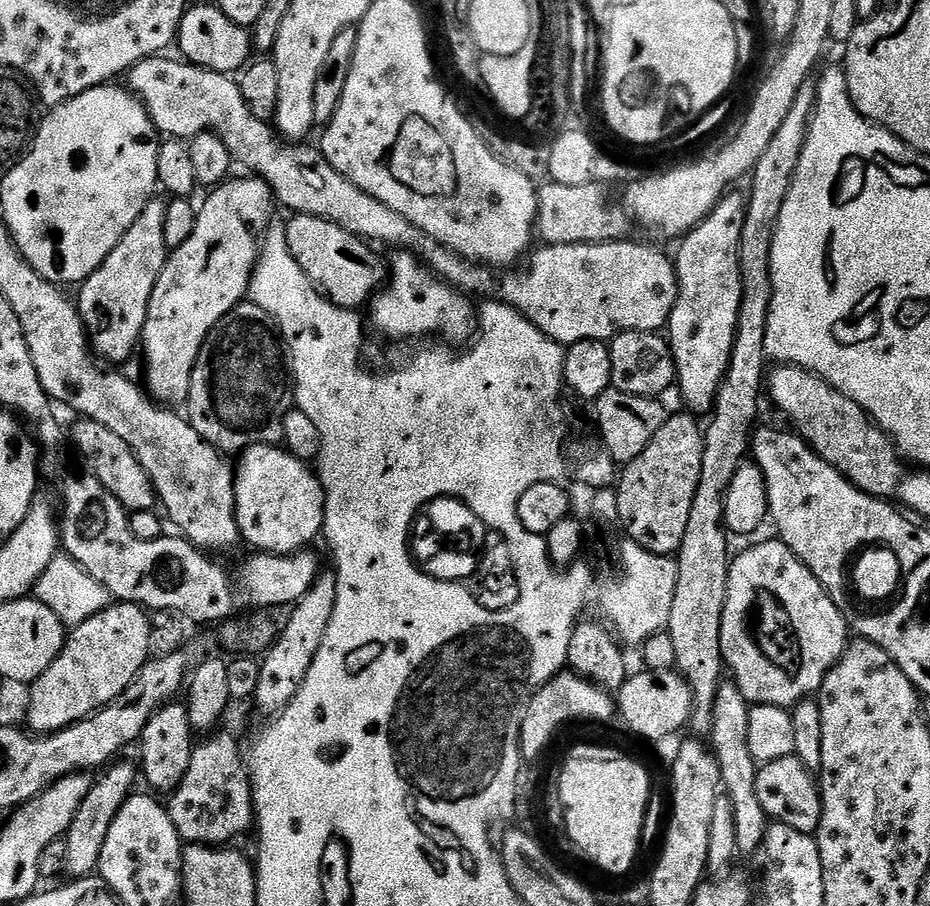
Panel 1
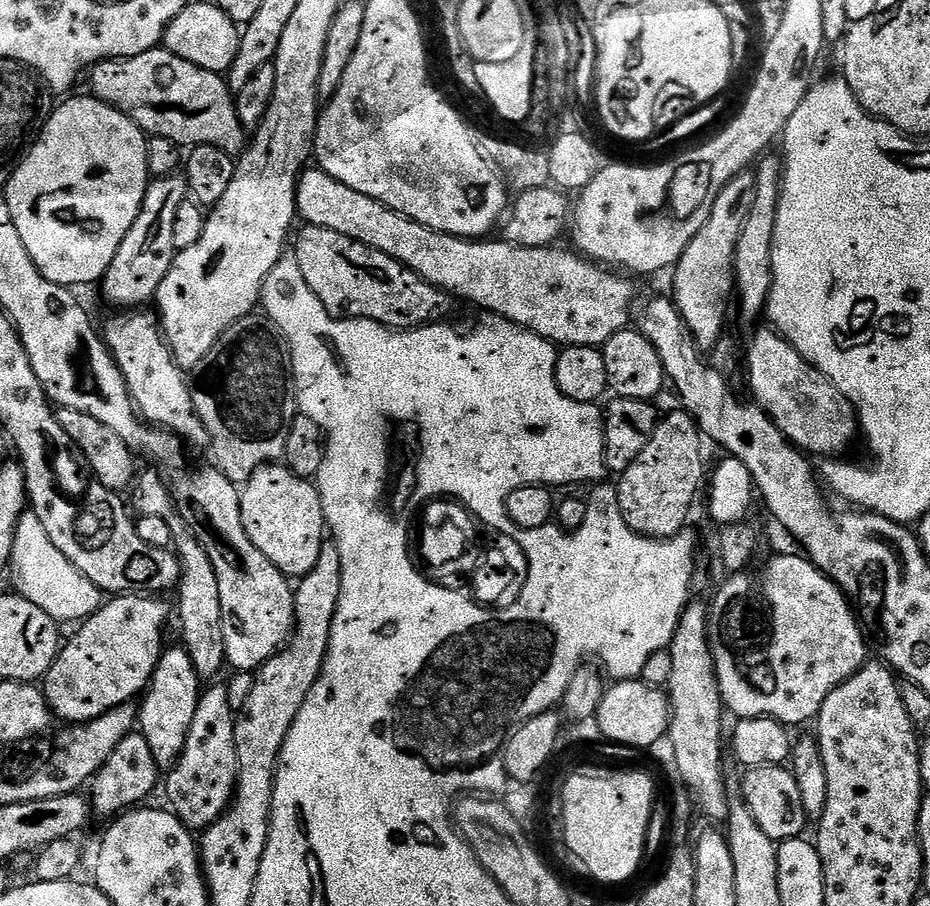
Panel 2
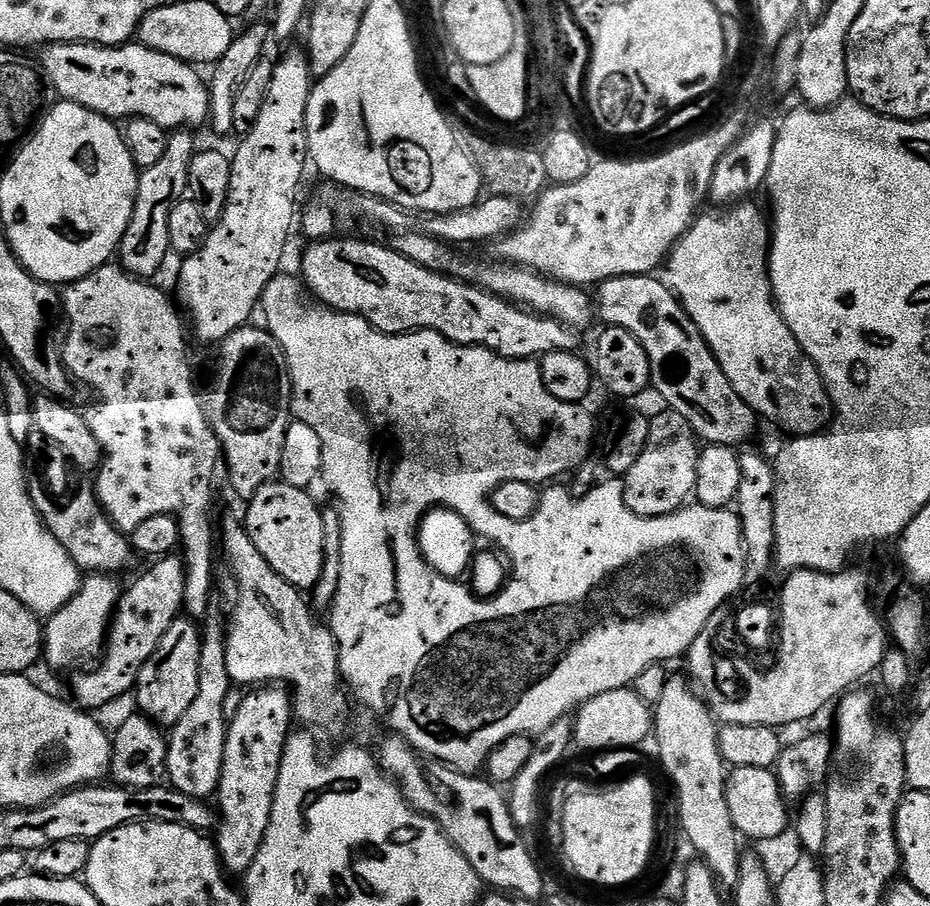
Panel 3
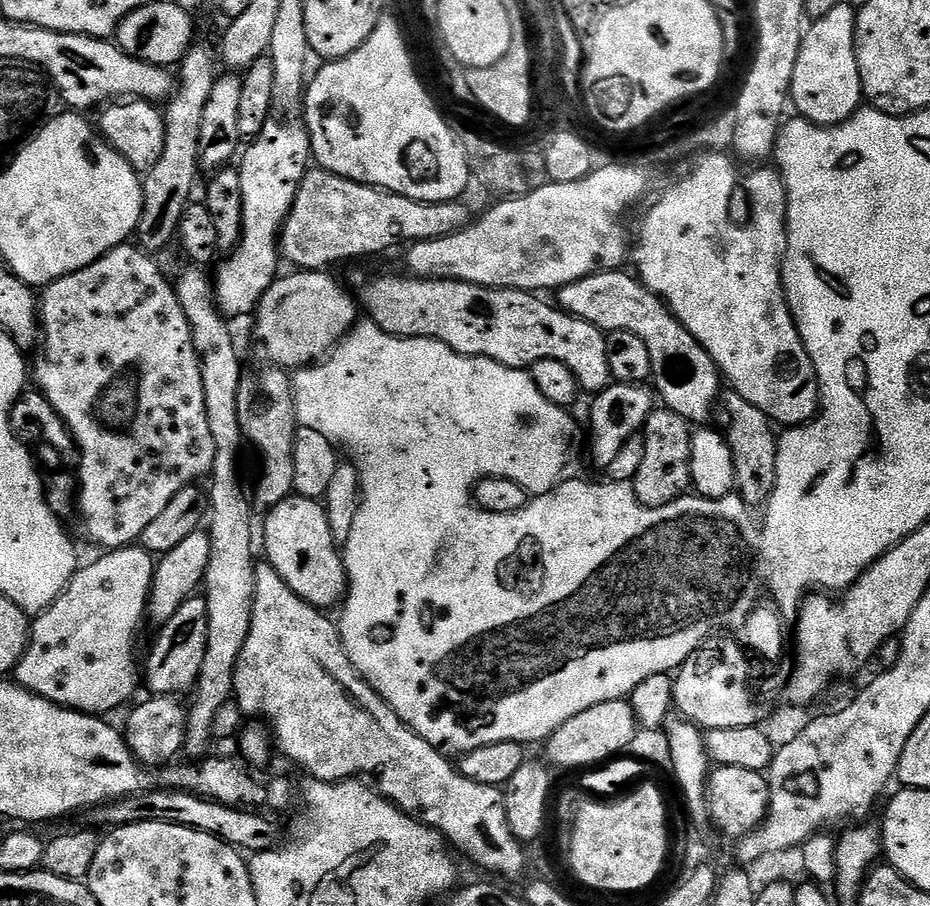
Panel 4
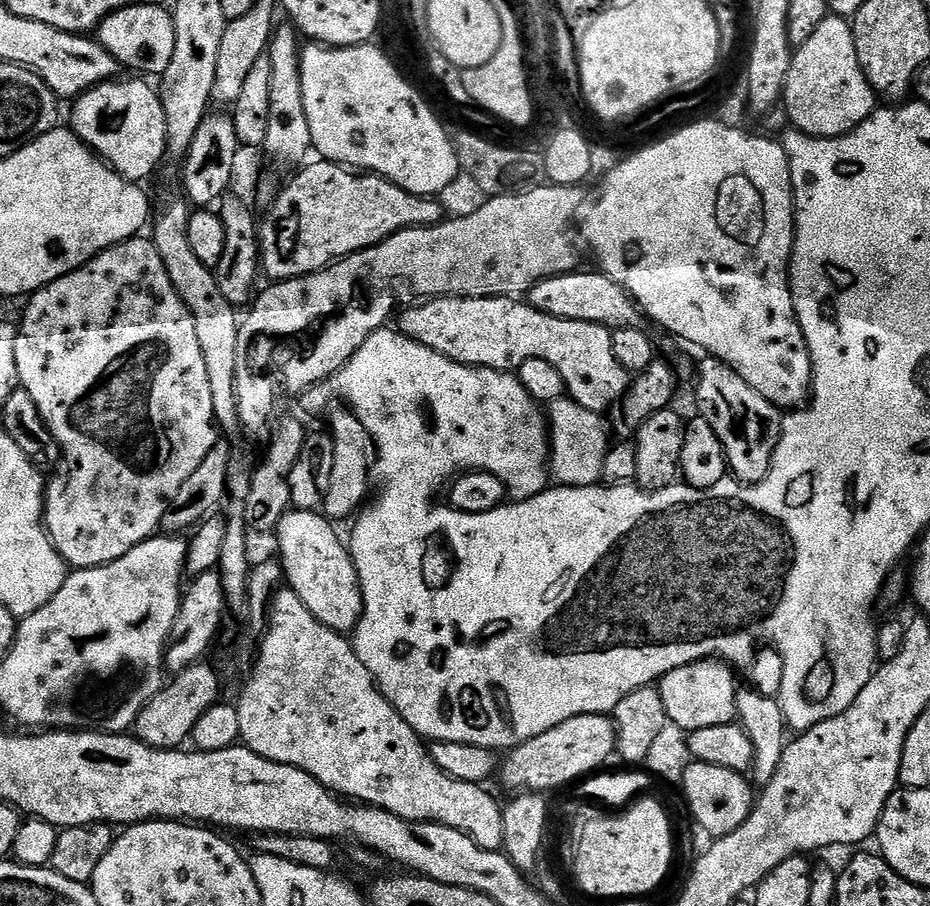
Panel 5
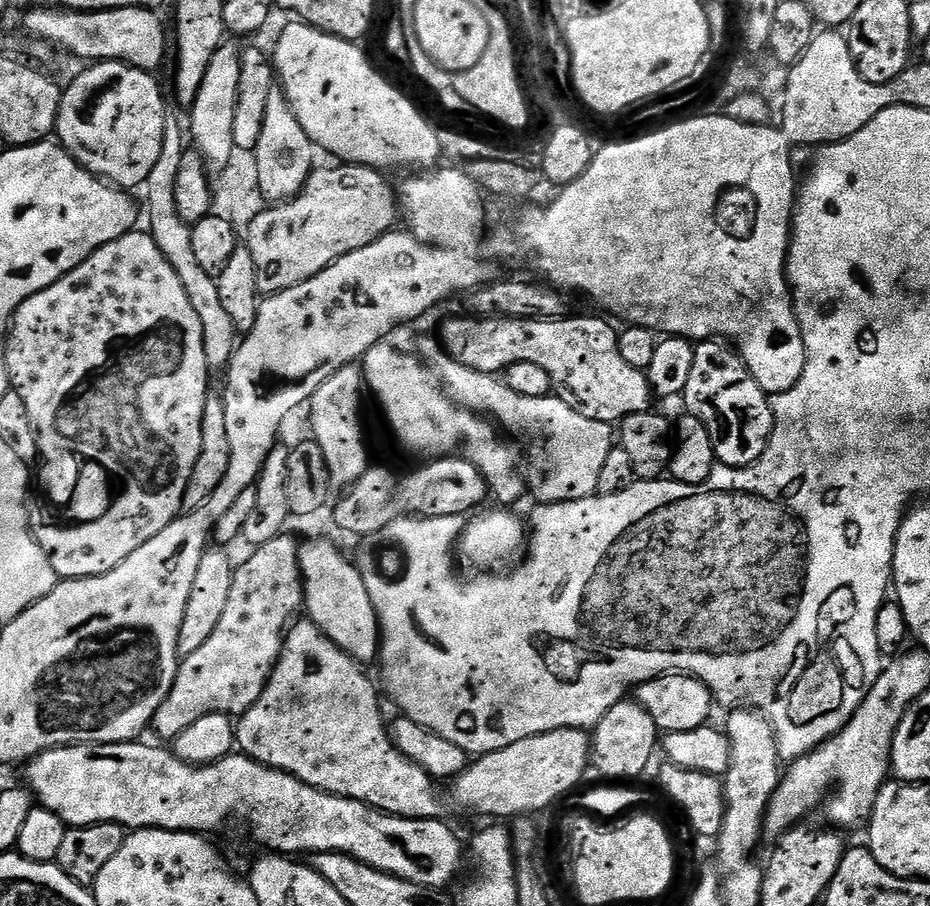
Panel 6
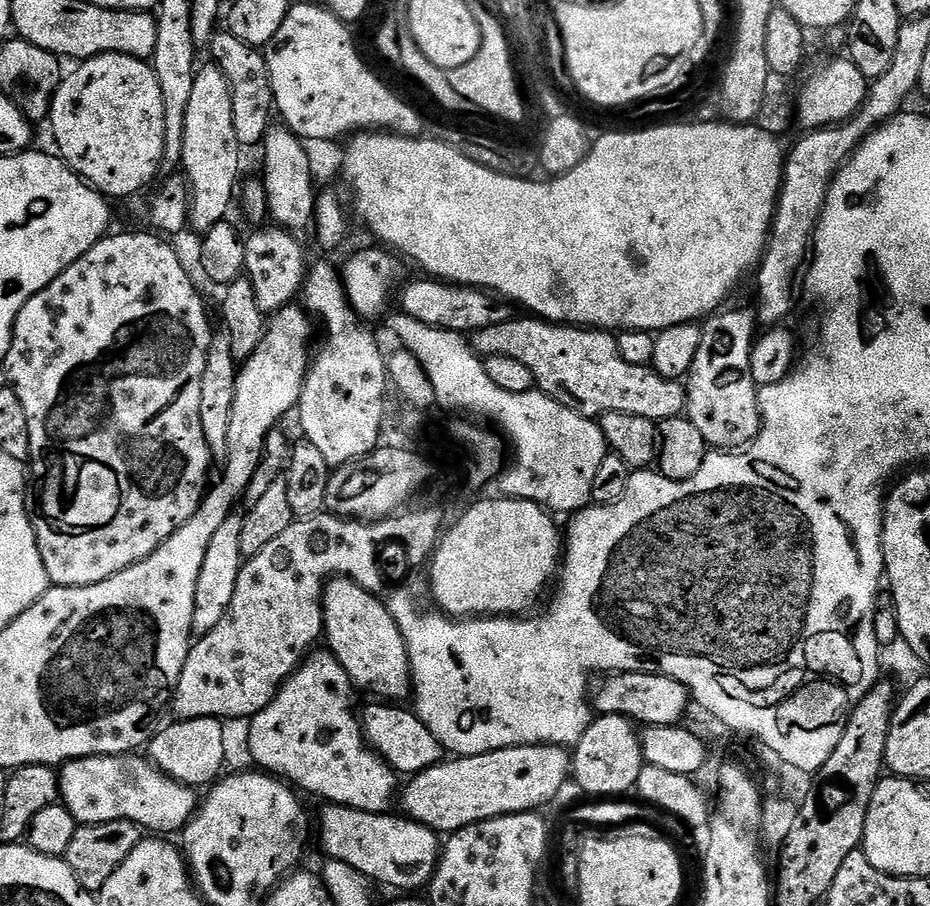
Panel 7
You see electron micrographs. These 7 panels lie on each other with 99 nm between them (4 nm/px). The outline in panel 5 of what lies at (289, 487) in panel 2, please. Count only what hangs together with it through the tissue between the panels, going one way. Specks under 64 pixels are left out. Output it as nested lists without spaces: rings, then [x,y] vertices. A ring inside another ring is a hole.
[[[289,510],[276,527],[274,539],[280,543],[279,563],[284,570],[284,580],[298,598],[330,630],[348,634],[355,629],[364,612],[364,599],[360,579],[352,561],[351,551],[340,541],[337,525],[319,511]]]

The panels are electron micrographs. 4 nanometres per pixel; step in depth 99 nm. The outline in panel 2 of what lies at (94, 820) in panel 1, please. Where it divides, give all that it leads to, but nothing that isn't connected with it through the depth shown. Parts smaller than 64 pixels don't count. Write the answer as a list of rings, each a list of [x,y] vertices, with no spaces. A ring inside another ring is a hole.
[[[134,730],[106,758],[106,762],[96,771],[96,775],[90,781],[90,803],[93,813],[97,817],[108,816],[116,818],[121,814],[143,805],[144,800],[156,788],[156,783],[162,780],[162,769],[158,762],[154,762],[154,753],[150,751],[150,742]],[[161,775],[161,776],[160,776]]]

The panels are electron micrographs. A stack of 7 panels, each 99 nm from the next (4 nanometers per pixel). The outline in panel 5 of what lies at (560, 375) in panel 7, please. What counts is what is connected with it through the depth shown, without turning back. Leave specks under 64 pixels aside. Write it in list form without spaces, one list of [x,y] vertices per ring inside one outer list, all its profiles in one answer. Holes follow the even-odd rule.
[[[438,296],[434,300],[416,302],[411,306],[405,307],[399,313],[399,320],[398,331],[400,335],[410,338],[414,342],[418,342],[422,346],[426,346],[430,350],[434,350],[438,354],[450,358],[454,362],[469,364],[471,368],[489,368],[490,370],[498,370],[499,372],[515,373],[522,366],[522,362],[530,362],[530,358],[542,358],[542,362],[550,362],[550,366],[554,366],[554,370],[558,370],[558,374],[562,374],[564,390],[570,399],[578,402],[578,406],[582,406],[586,410],[594,410],[601,414],[607,413],[607,408],[615,409],[619,405],[621,398],[628,392],[630,373],[624,369],[622,362],[618,362],[618,358],[614,358],[613,329],[601,324],[595,324],[594,322],[574,322],[570,318],[554,318],[550,314],[542,314],[542,310],[534,310],[527,302],[520,298],[513,298],[511,296]]]

